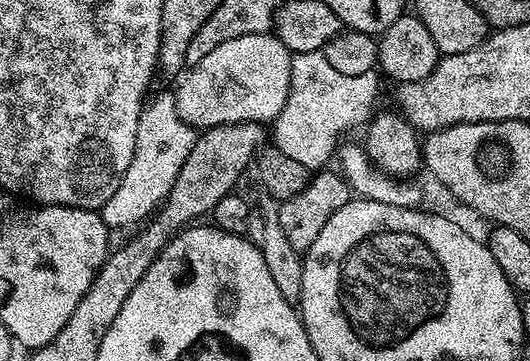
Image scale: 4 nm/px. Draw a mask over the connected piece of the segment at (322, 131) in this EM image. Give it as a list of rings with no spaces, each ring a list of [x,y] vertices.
[[[322,51],[292,54],[291,91],[288,93],[286,110],[280,112],[273,123],[274,147],[281,149],[285,157],[305,165],[312,173],[326,168],[330,164],[327,162],[336,158],[343,130],[354,123],[366,124],[376,110],[379,79],[381,75],[378,70],[361,73],[357,77],[340,73],[329,65],[329,61],[325,61]]]

